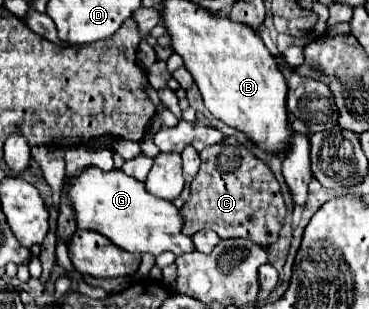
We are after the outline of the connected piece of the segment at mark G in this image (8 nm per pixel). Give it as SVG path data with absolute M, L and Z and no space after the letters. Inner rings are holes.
M89 167L83 175L73 179L69 199L77 213L79 229L97 231L111 239L123 251L151 253L157 257L165 251L183 255L195 249L193 239L183 235L181 231L183 229L181 211L173 203L151 195L141 181L125 175L121 169L105 173L99 167Z

